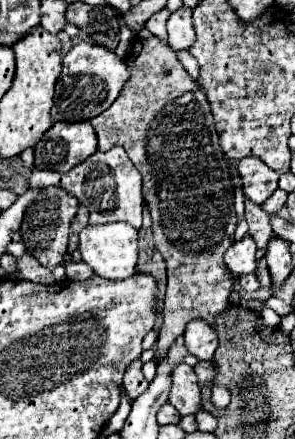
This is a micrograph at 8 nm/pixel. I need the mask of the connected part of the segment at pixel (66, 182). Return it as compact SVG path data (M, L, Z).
M114 147L106 153L98 151L84 163L72 167L70 173L50 173L44 169L34 169L28 179L28 189L44 189L48 185L58 185L74 195L80 205L90 209L90 225L104 225L112 221L126 221L134 229L142 227L142 183L140 173L128 159L122 147Z

